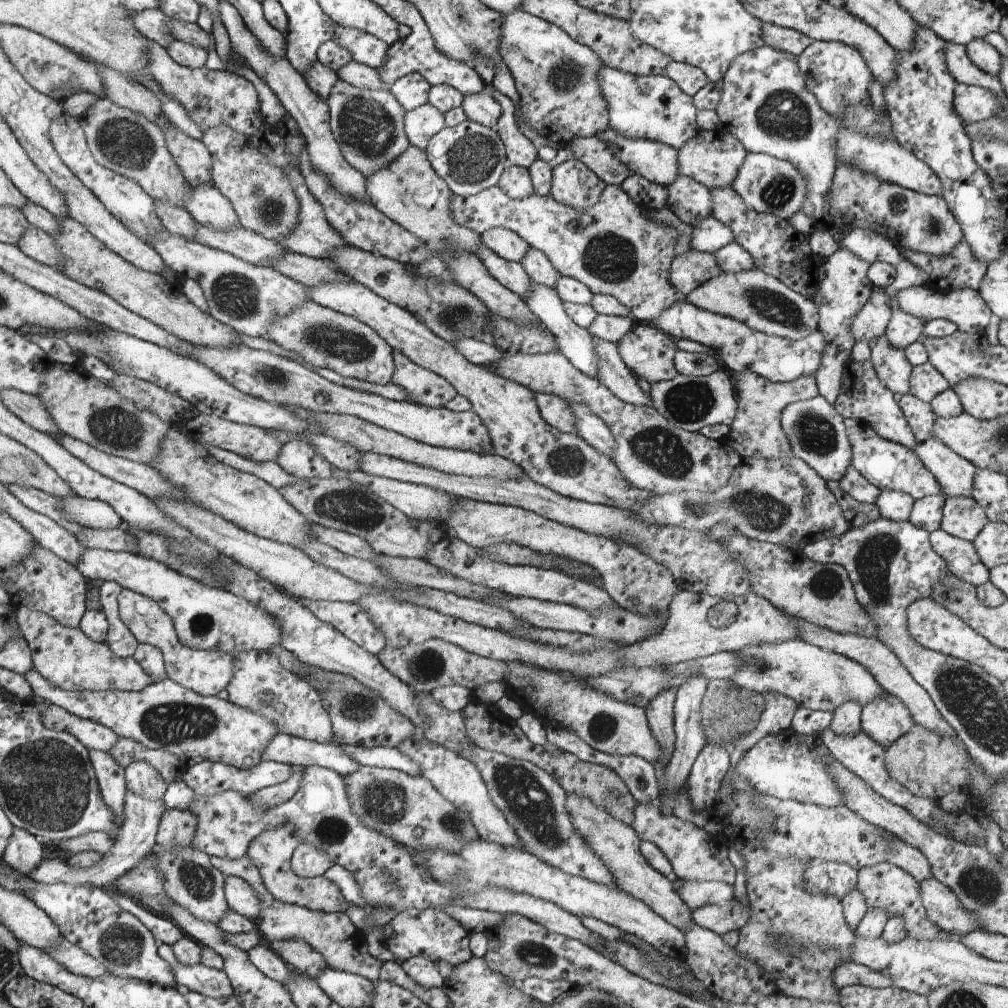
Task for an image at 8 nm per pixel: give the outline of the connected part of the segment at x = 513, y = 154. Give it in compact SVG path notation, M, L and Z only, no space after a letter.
M500 94L500 98L495 99L502 106L502 116L498 120L496 131L506 146L508 163L530 168L532 162L536 160L536 148L534 142L519 128L515 101L510 100L505 94Z

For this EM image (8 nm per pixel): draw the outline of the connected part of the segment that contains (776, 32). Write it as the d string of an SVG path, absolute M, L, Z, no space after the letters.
M768 23L763 25L763 40L769 47L784 51L791 57L797 57L804 52L813 41L797 30Z

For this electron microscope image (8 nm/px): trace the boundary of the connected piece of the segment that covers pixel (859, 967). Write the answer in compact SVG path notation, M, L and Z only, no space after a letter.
M854 961L838 966L832 972L832 980L836 984L836 990L848 985L864 985L878 989L893 986L890 976Z

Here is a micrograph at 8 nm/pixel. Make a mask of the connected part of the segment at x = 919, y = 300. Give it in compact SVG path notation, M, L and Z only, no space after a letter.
M928 285L912 286L912 288L900 290L896 300L900 310L906 312L906 314L922 318L925 323L940 318L949 320L956 324L958 330L966 334L983 333L993 313L986 302L982 300L980 293L972 290L972 288L954 288L954 290L938 291Z

